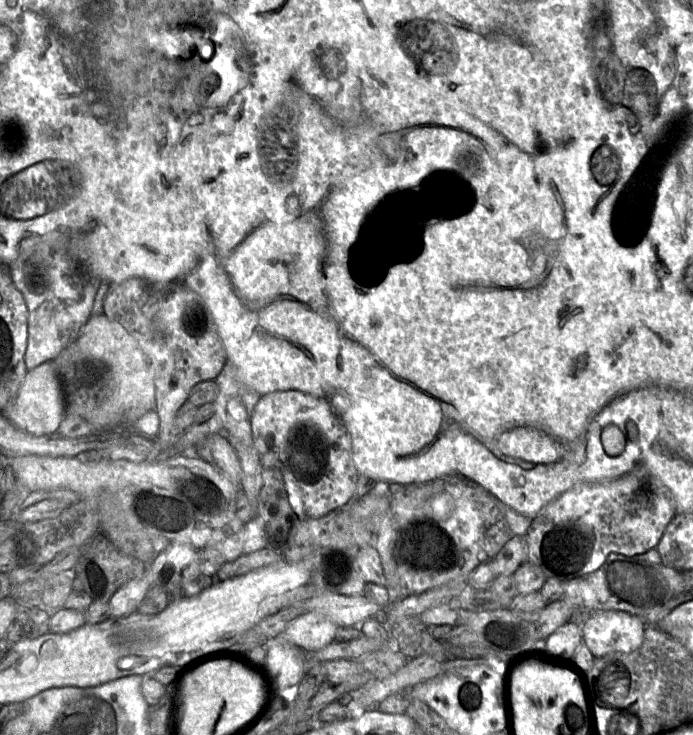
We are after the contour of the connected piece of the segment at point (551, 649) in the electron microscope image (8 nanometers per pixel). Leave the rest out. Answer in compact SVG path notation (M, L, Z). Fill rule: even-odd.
M568 622L557 628L545 640L545 647L538 647L537 650L547 656L574 655L581 641L581 624Z

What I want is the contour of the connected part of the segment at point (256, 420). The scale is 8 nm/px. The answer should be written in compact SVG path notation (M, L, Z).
M297 390L275 391L262 395L260 396L256 406L254 407L251 416L251 429L252 429L253 445L256 448L259 455L262 456L267 453L276 454L278 456L278 459L284 465L284 467L287 468L294 476L302 492L302 499L305 506L306 517L320 518L322 516L327 515L329 512L334 511L335 509L340 508L350 503L352 500L356 499L355 498L356 482L359 475L361 474L357 471L352 458L350 434L346 428L346 425L340 418L340 416L336 413L336 411L333 409L333 407L327 400Z

